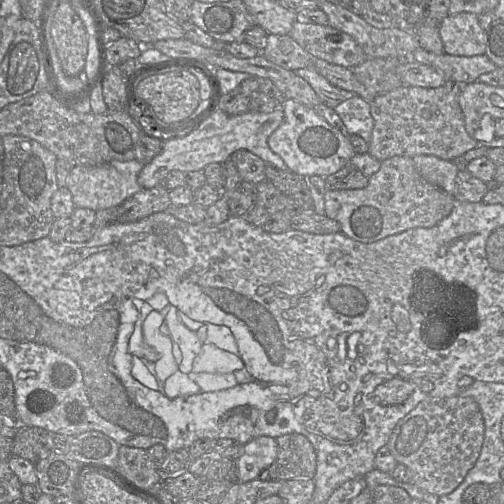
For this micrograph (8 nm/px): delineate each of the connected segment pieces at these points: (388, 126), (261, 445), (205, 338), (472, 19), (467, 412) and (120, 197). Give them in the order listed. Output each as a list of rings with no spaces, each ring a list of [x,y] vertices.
[[[448,80],[437,88],[403,85],[378,94],[370,102],[374,127],[368,153],[381,162],[394,156],[413,158],[417,155],[455,160],[479,146],[480,143],[466,131],[464,115],[458,100],[465,85]]]
[[[259,436],[243,445],[241,456],[235,460],[235,477],[238,482],[248,482],[259,478],[259,474],[267,469],[277,458],[277,442],[275,438]]]
[[[178,310],[179,319],[190,330],[195,331],[201,342],[213,344],[216,347],[238,355],[238,347],[232,331],[224,325],[204,324],[192,320]]]
[[[476,14],[448,15],[438,28],[445,54],[465,57],[485,54],[486,33]]]
[[[455,395],[420,402],[398,422],[386,445],[396,461],[409,469],[412,484],[441,497],[460,485],[478,459],[483,441],[479,405],[469,396]]]
[[[130,160],[111,161],[98,166],[73,166],[68,175],[66,187],[71,192],[77,208],[87,208],[97,212],[118,207],[142,189],[138,184],[138,175],[143,165],[137,160]]]

